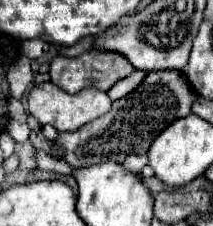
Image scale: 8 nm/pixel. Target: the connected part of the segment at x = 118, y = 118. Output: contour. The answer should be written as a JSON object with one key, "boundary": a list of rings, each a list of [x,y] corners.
{"boundary":[[[151,71],[141,87],[137,87],[127,97],[113,101],[111,109],[105,115],[85,123],[73,133],[59,133],[53,151],[73,167],[89,167],[101,161],[121,163],[129,155],[147,153],[155,137],[165,127],[169,127],[175,119],[187,117],[191,113],[195,97],[197,95],[181,71]]]}

